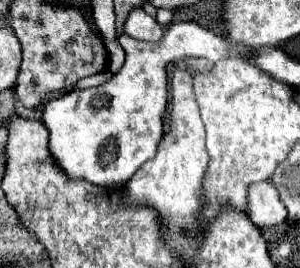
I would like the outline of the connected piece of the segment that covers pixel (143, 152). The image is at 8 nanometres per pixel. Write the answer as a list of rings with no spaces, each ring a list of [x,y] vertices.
[[[175,22],[171,24],[159,42],[139,42],[129,40],[121,34],[119,44],[125,50],[123,68],[105,84],[87,88],[87,90],[73,90],[63,98],[47,102],[43,108],[43,124],[49,128],[49,150],[57,164],[67,172],[73,180],[89,180],[101,186],[123,186],[129,178],[141,168],[145,160],[151,160],[157,152],[157,144],[163,136],[163,114],[167,108],[167,62],[177,58],[207,58],[209,62],[221,60],[227,52],[227,44],[221,36],[213,34],[211,30],[195,24],[195,22]]]

